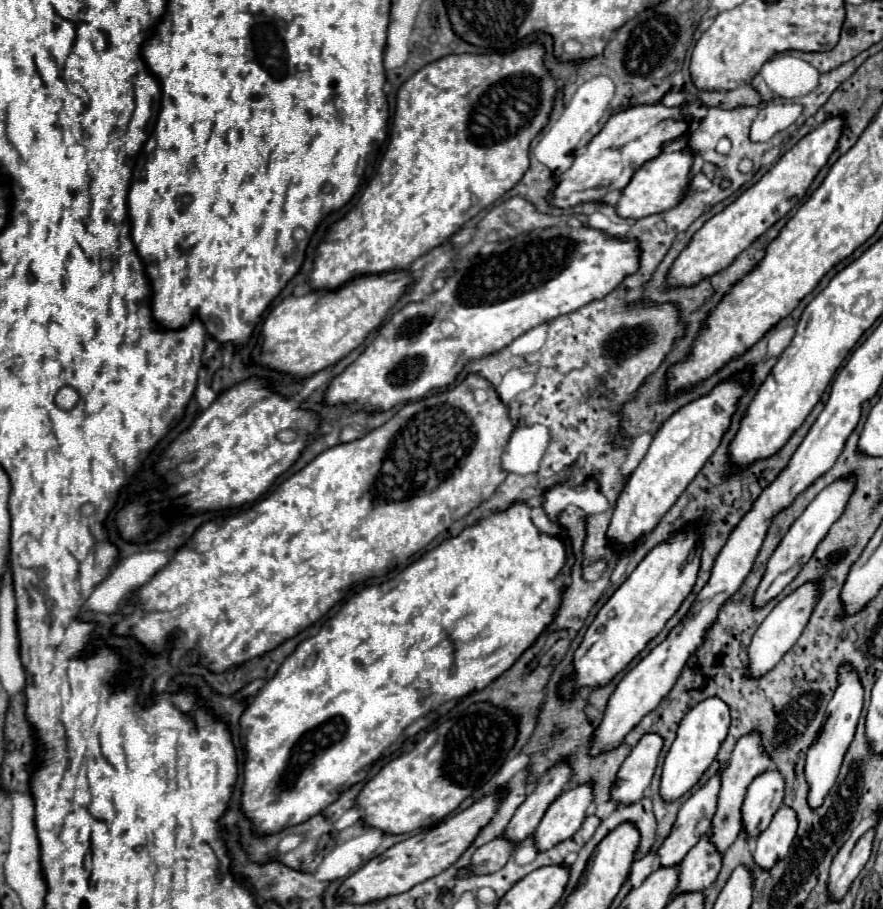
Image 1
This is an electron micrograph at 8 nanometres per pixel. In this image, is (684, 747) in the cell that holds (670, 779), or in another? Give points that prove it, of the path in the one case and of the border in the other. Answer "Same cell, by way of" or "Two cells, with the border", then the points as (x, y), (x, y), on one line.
Same cell, by way of (678, 761)

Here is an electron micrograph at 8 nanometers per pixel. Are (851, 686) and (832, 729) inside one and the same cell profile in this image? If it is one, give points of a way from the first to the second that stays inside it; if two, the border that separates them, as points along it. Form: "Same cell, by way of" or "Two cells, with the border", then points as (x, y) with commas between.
Same cell, by way of (844, 708)

